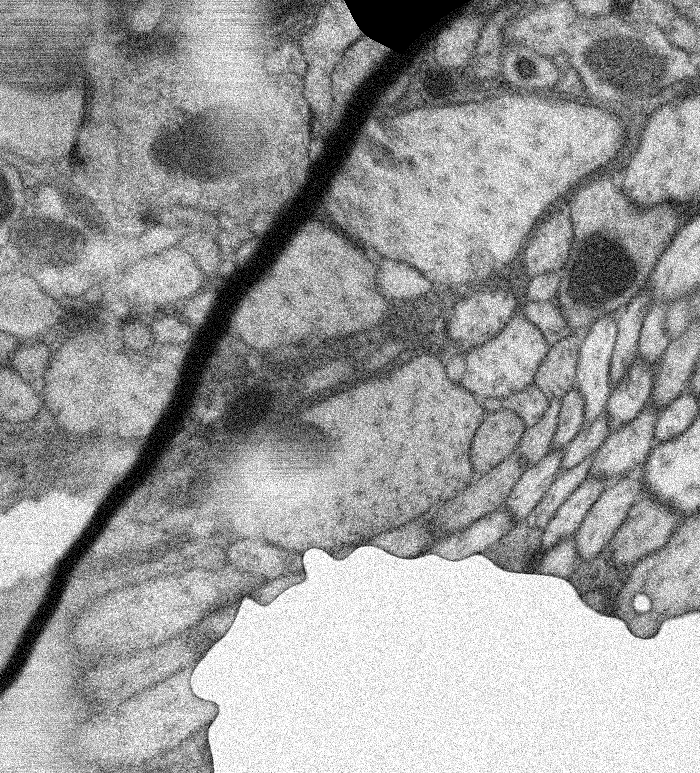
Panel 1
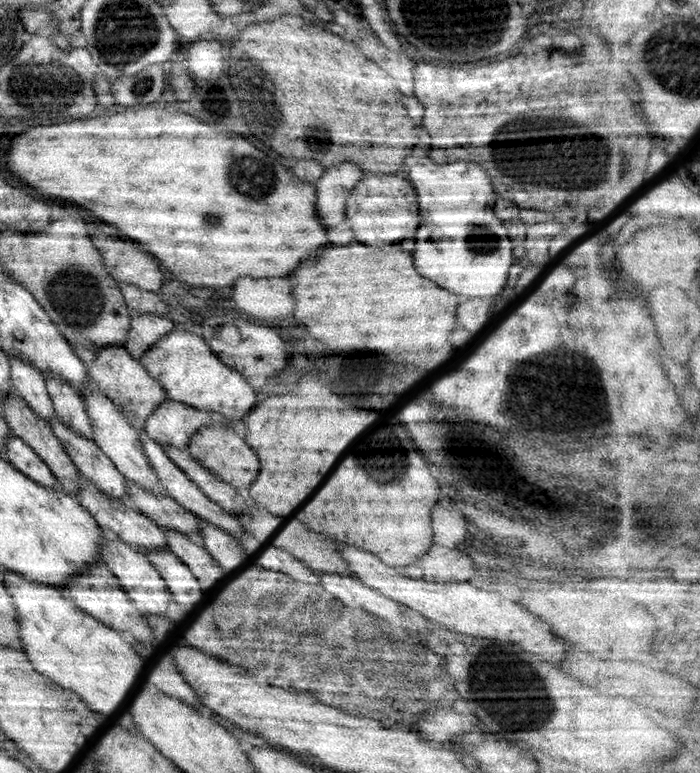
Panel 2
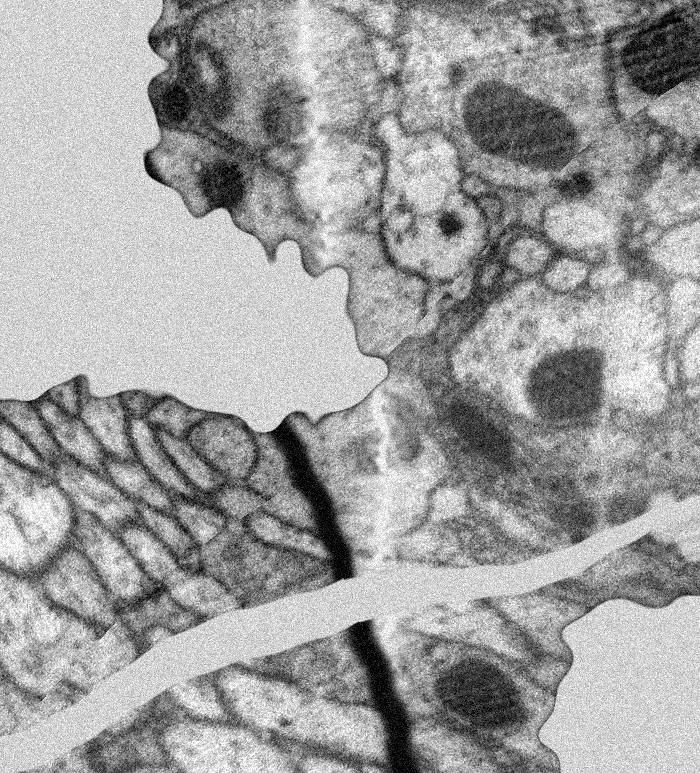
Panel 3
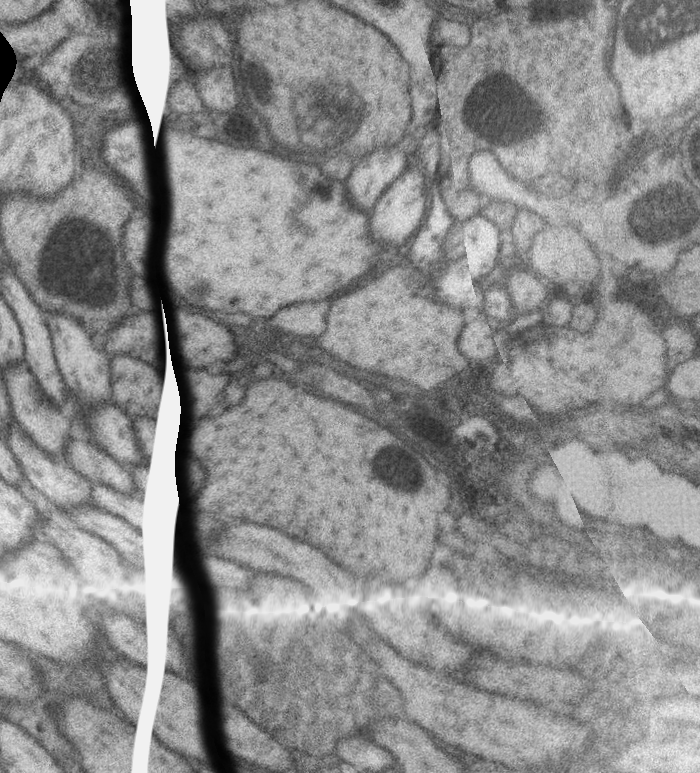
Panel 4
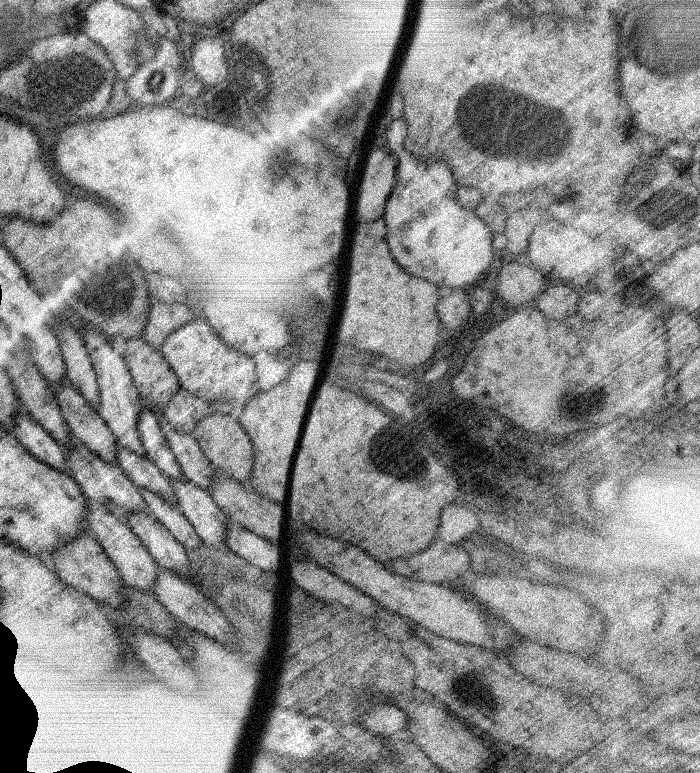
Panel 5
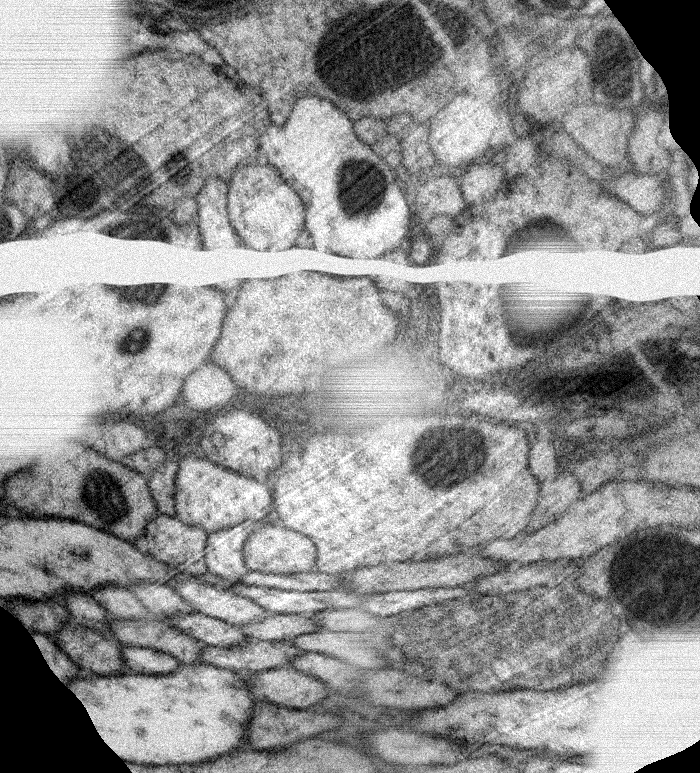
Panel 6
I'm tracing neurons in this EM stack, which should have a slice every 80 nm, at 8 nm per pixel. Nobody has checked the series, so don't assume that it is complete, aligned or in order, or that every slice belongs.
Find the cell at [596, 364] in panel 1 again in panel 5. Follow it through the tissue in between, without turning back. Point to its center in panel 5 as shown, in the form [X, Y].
[119, 403]

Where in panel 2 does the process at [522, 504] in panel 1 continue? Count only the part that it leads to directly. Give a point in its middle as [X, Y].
[228, 552]

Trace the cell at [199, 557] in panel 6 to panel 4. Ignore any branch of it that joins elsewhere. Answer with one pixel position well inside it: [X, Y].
[139, 390]

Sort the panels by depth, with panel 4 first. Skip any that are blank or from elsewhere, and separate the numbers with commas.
4, 1, 5, 3, 2, 6

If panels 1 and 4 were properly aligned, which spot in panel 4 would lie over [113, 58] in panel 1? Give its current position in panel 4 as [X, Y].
[587, 20]

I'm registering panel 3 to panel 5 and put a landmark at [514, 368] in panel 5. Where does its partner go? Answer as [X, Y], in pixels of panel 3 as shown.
[516, 340]

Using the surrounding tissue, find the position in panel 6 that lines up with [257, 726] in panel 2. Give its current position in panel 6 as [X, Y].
[498, 736]

